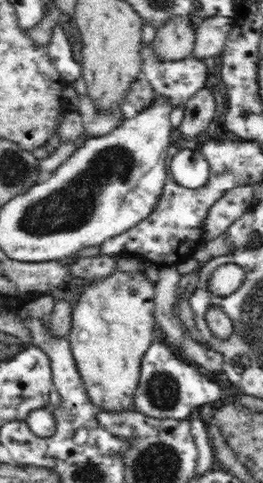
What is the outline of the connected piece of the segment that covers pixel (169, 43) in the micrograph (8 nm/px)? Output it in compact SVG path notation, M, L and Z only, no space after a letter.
M172 18L166 26L158 28L152 43L154 55L160 63L189 61L194 50L195 31L183 18Z

